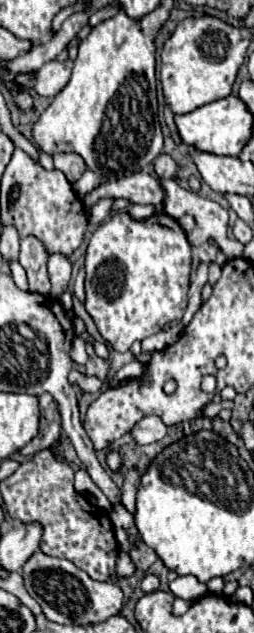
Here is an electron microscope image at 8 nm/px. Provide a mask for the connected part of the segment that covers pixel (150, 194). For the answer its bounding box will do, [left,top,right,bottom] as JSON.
[83,172,163,212]

